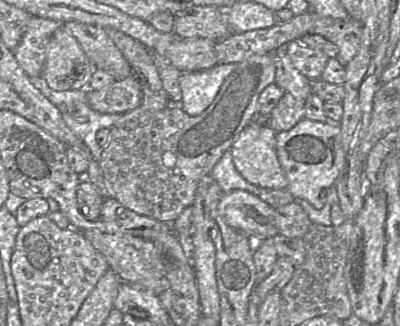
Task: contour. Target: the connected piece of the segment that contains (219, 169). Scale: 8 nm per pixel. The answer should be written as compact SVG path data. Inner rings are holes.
M230 149L226 150L211 171L211 178L217 182L223 193L244 190L258 196L259 187L248 182L236 169Z

